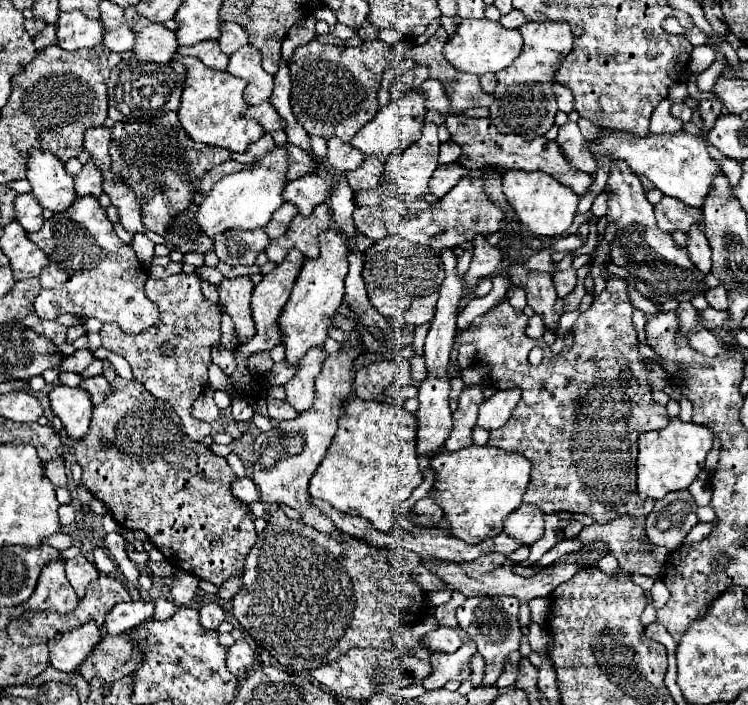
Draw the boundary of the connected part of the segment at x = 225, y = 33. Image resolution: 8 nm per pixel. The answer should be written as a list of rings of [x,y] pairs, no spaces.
[[[221,22],[219,46],[221,46],[221,50],[227,56],[233,54],[233,52],[237,52],[245,44],[247,44],[247,32],[239,24],[235,24],[235,22]]]

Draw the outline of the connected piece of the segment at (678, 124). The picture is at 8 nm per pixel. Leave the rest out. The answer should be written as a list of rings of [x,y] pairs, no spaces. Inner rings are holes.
[[[663,100],[653,116],[651,116],[651,128],[649,128],[649,134],[665,134],[665,132],[677,132],[683,128],[683,122],[677,120],[671,112],[669,112],[669,106],[671,102],[669,100]]]

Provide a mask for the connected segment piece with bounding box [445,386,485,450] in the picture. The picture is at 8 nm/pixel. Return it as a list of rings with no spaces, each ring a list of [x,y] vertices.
[[[465,386],[458,398],[458,408],[453,413],[453,427],[445,440],[447,450],[461,450],[473,444],[472,430],[477,425],[479,406],[485,400],[481,386]]]

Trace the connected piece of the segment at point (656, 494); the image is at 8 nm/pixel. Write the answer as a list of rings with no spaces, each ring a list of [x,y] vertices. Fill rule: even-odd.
[[[671,418],[663,430],[641,434],[637,456],[637,492],[641,500],[661,498],[673,490],[685,490],[705,468],[705,456],[713,446],[713,432],[693,422]]]

